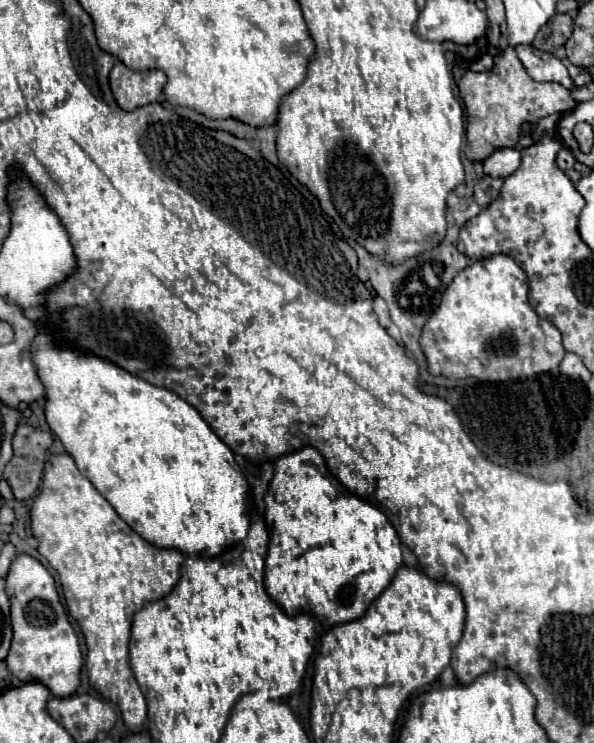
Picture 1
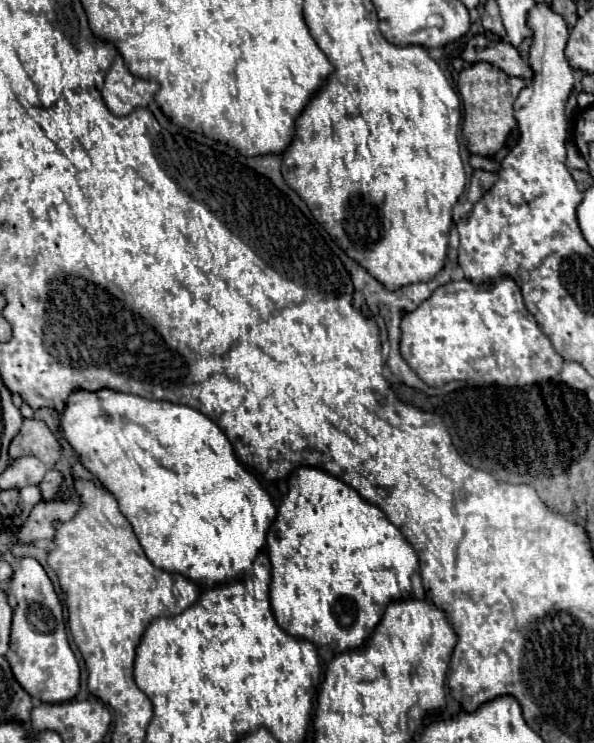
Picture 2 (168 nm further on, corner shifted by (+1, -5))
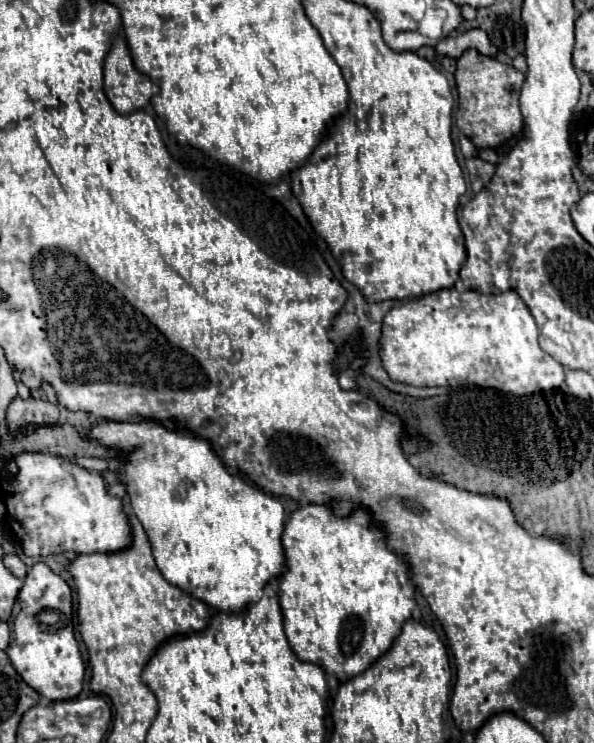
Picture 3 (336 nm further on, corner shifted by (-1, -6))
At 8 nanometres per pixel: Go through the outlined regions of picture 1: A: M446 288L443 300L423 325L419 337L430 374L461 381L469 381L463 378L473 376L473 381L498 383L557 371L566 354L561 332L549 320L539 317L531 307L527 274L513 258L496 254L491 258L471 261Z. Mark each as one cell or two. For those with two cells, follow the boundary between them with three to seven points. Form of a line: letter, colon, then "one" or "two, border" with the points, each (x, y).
A: one

